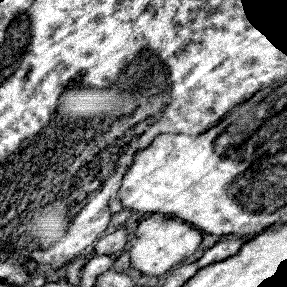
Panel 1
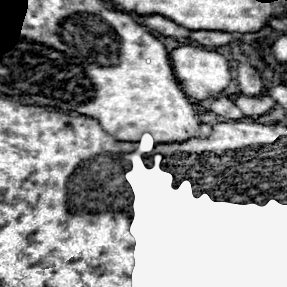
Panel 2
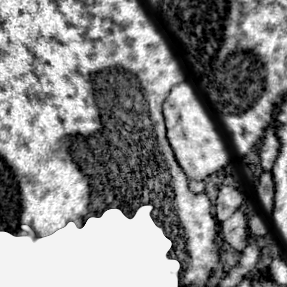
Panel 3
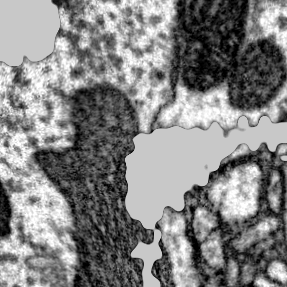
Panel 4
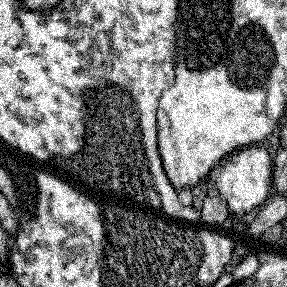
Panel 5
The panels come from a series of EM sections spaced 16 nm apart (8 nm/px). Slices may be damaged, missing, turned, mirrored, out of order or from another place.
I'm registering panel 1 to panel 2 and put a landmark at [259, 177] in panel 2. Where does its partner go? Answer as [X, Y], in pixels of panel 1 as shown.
[49, 182]

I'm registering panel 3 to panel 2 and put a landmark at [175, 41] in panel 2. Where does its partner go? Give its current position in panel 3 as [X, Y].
[254, 162]

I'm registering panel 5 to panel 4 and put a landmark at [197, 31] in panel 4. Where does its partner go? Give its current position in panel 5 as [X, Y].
[193, 22]

